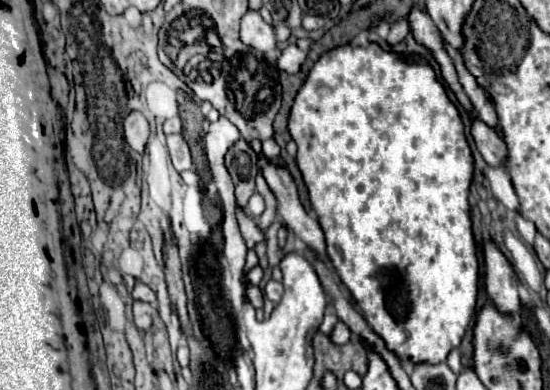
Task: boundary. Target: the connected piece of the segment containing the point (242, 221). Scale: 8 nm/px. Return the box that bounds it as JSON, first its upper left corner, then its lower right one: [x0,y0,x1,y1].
[237,209,265,247]

